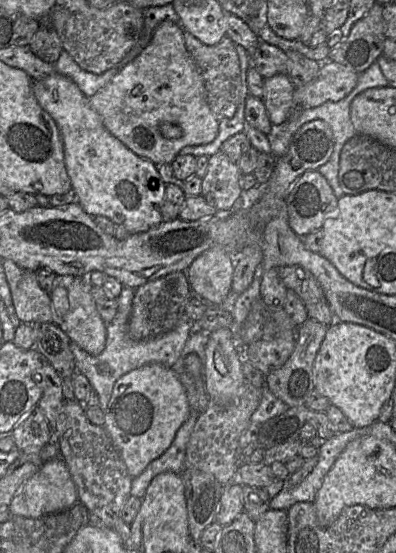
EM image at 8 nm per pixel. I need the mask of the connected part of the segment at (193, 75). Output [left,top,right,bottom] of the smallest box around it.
[89,20,220,164]

